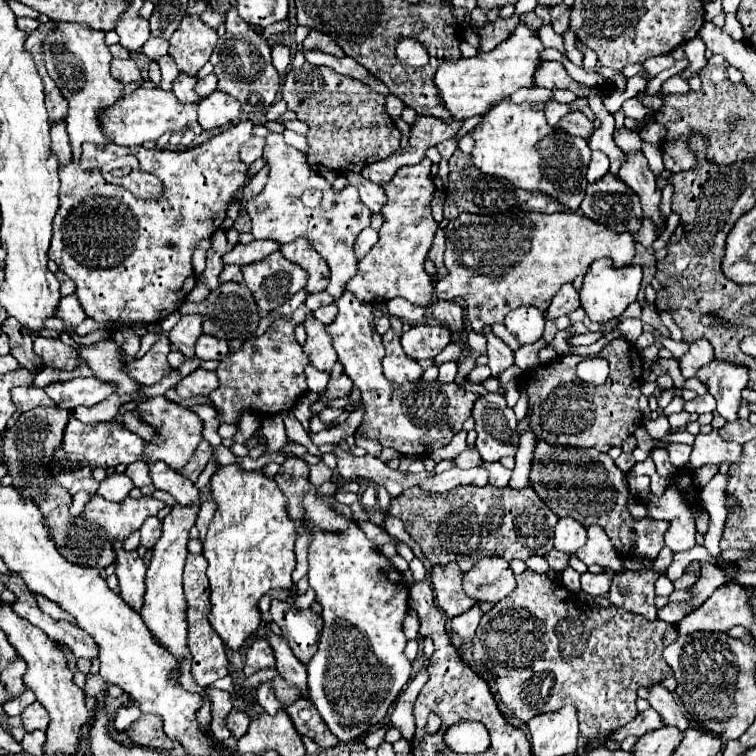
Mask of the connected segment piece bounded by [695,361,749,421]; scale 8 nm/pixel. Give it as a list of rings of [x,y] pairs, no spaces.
[[[711,361],[703,365],[695,377],[717,399],[717,413],[727,421],[735,421],[741,403],[741,391],[747,387],[749,379],[747,367],[727,361]]]

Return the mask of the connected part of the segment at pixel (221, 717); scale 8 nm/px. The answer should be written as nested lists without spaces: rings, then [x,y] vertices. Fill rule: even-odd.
[[[213,687],[205,689],[205,695],[211,701],[211,733],[215,733],[215,737],[219,741],[227,741],[229,739],[229,729],[225,725],[225,720],[232,707],[231,695],[227,691],[219,691]]]

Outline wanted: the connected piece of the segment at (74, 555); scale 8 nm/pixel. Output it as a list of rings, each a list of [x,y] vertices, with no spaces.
[[[37,407],[33,411],[23,413],[15,427],[9,427],[5,431],[3,439],[3,461],[7,465],[9,475],[13,477],[11,487],[17,487],[25,495],[25,499],[33,499],[37,507],[41,507],[41,515],[45,519],[45,527],[49,527],[49,535],[53,535],[53,541],[57,547],[61,547],[61,555],[69,559],[71,563],[81,563],[87,567],[105,569],[115,561],[115,551],[111,547],[111,541],[107,539],[105,531],[97,527],[95,523],[79,523],[75,527],[75,519],[85,517],[71,517],[69,507],[73,501],[73,495],[65,491],[65,487],[57,487],[53,479],[49,479],[49,467],[53,461],[53,451],[61,447],[63,431],[71,419],[71,411],[65,411],[61,407]]]

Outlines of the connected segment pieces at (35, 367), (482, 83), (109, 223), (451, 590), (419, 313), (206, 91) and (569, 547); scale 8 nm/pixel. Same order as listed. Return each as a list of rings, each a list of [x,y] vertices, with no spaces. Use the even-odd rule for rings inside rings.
[[[13,317],[5,319],[1,331],[7,333],[11,343],[11,355],[19,361],[19,365],[33,373],[39,373],[43,363],[41,359],[37,359],[37,353],[33,351],[33,337],[27,331],[23,331],[23,327]]]
[[[519,23],[509,39],[505,39],[497,49],[489,53],[477,53],[469,59],[443,63],[435,75],[435,85],[453,119],[483,115],[493,103],[509,97],[517,89],[533,87],[535,69],[541,65],[541,51],[543,43],[539,35],[525,23]]]
[[[239,121],[235,125],[229,125],[225,127],[223,133],[219,133],[217,137],[201,143],[199,147],[195,149],[187,149],[187,151],[161,151],[161,149],[145,149],[141,145],[137,147],[119,147],[119,145],[109,145],[109,147],[97,147],[95,143],[83,143],[83,153],[81,153],[81,159],[79,163],[67,163],[67,165],[59,165],[59,181],[61,181],[61,189],[59,189],[59,211],[53,219],[53,239],[51,239],[51,247],[49,247],[49,259],[53,259],[59,269],[71,277],[77,285],[77,297],[79,297],[79,303],[83,307],[83,311],[87,313],[87,317],[99,321],[99,323],[125,323],[125,325],[149,325],[149,323],[159,323],[163,321],[165,317],[169,317],[171,313],[175,313],[181,303],[185,301],[185,297],[189,295],[189,291],[197,285],[195,281],[195,273],[193,273],[193,267],[191,267],[191,253],[195,249],[195,245],[201,241],[201,239],[209,239],[223,223],[225,219],[225,211],[229,207],[229,203],[233,201],[233,197],[237,195],[237,191],[247,183],[247,169],[249,165],[245,165],[241,159],[239,159],[239,147],[241,143],[249,141],[251,139],[251,129],[253,129],[253,123],[251,121]],[[115,153],[133,153],[139,163],[141,163],[141,171],[149,171],[153,175],[157,175],[163,183],[163,193],[159,199],[137,199],[133,197],[127,189],[119,187],[119,185],[111,185],[111,183],[105,183],[103,175],[101,175],[101,165],[105,163],[105,159],[113,159],[117,157]]]
[[[457,563],[435,565],[427,573],[427,581],[433,583],[435,603],[445,611],[447,617],[457,617],[475,605],[475,601],[469,599],[461,587],[461,575],[463,571]]]
[[[401,297],[391,299],[387,303],[387,309],[389,309],[391,315],[397,315],[399,319],[403,319],[403,321],[407,321],[411,325],[419,323],[425,317],[425,307],[415,307],[415,305],[411,305],[409,301],[405,301]]]
[[[213,73],[207,75],[207,77],[203,77],[203,79],[199,79],[197,85],[195,85],[195,91],[197,91],[199,95],[203,95],[203,97],[211,95],[215,89],[217,89],[217,77],[215,77]]]
[[[571,517],[559,519],[555,527],[555,549],[563,553],[575,553],[587,541],[587,529]]]

